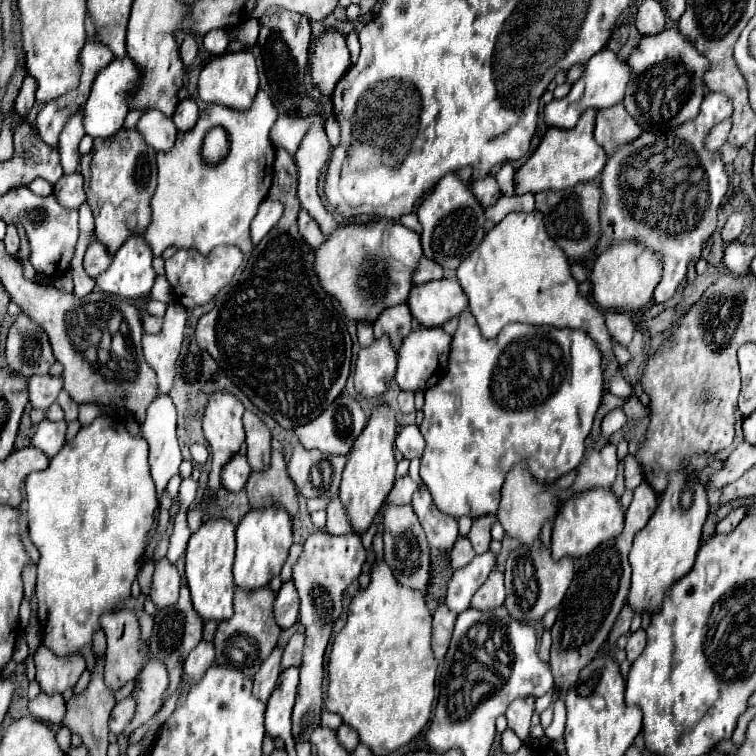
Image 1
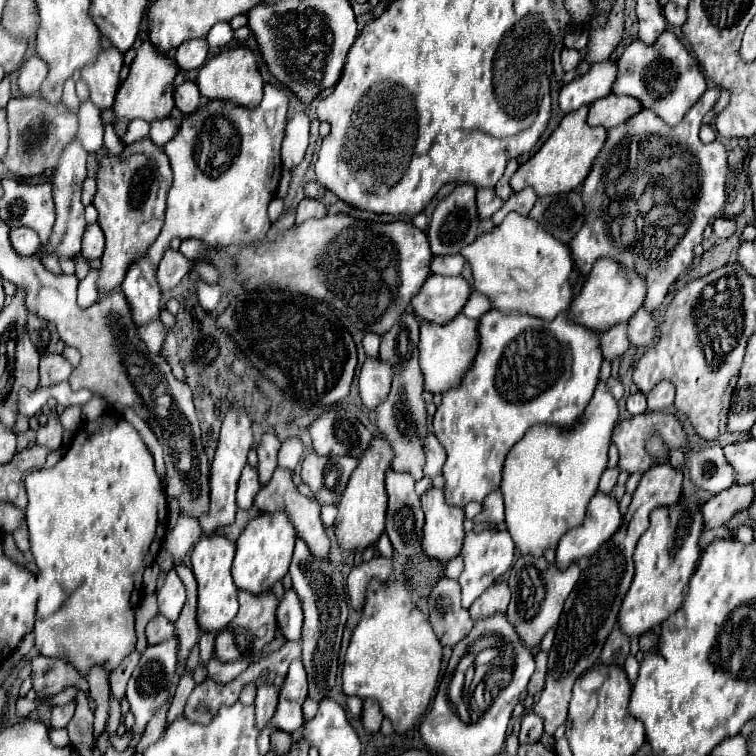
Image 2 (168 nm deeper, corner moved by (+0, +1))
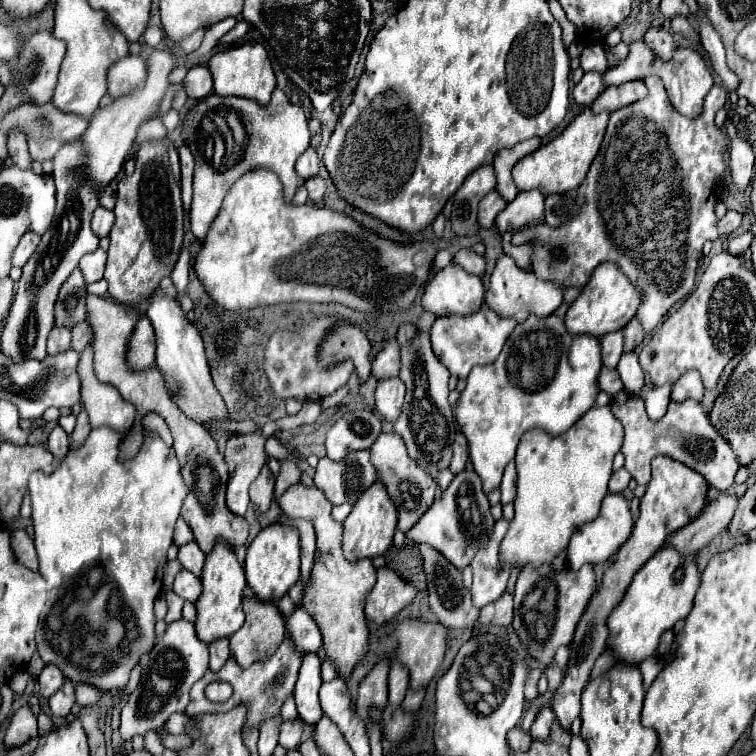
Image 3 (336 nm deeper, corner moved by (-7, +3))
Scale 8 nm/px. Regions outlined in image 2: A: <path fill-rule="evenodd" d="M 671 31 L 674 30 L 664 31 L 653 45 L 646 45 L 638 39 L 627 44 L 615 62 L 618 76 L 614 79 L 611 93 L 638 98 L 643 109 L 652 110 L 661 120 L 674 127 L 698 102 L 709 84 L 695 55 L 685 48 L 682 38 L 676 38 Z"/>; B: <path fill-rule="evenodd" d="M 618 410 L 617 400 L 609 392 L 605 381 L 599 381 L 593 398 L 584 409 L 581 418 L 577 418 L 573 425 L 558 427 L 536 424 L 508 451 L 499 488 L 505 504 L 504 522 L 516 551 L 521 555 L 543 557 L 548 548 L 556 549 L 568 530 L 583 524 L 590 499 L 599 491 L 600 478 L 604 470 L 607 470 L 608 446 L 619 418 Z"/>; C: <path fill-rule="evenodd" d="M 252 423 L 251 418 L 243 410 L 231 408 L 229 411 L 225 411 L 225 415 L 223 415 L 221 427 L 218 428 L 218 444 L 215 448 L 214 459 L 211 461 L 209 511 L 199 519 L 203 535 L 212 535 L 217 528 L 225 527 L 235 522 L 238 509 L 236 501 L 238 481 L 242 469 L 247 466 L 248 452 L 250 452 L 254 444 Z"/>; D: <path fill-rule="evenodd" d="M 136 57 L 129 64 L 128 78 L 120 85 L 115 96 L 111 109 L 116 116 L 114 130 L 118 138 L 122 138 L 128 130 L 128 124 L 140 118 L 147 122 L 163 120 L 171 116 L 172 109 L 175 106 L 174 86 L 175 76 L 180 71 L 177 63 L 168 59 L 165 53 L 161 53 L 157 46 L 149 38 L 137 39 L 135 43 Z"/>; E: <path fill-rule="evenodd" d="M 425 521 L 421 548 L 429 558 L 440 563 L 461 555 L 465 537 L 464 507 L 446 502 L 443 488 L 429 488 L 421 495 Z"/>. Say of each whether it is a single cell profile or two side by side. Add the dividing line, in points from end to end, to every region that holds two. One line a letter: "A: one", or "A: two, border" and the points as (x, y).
A: one
B: one
C: one
D: one
E: one

